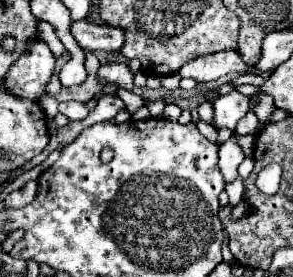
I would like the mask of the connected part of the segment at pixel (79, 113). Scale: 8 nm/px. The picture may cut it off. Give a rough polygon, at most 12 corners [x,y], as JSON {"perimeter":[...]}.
{"perimeter":[[68,101],[60,113],[70,121],[84,119],[88,111],[82,103]]}

